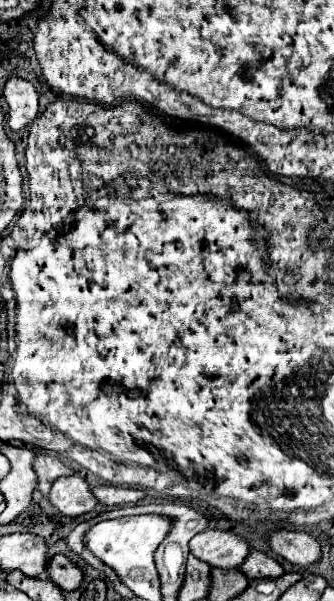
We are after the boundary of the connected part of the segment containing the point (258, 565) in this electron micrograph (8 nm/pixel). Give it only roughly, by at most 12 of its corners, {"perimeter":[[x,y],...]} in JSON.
{"perimeter":[[251,552],[239,570],[249,578],[279,578],[285,570],[263,552]]}

